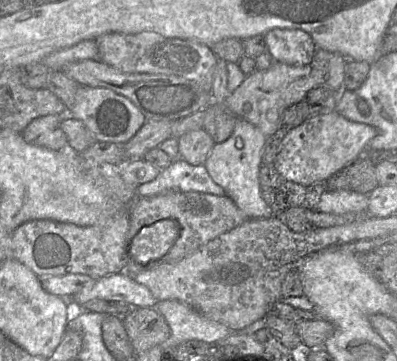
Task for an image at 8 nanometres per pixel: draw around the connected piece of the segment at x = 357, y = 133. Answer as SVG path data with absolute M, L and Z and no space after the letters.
M335 110L312 116L285 135L274 166L284 181L308 187L317 182L327 181L363 155L376 134L375 127L348 120Z

